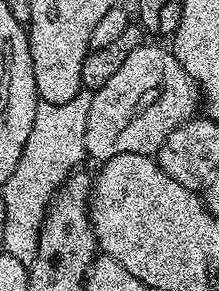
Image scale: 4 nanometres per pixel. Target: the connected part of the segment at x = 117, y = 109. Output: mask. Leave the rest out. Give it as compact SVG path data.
M143 43L131 51L123 59L123 67L93 93L83 143L86 154L97 163L115 159L115 155L153 157L163 147L167 135L194 116L199 97L193 81L183 71L172 48L164 49L161 45L164 44Z

